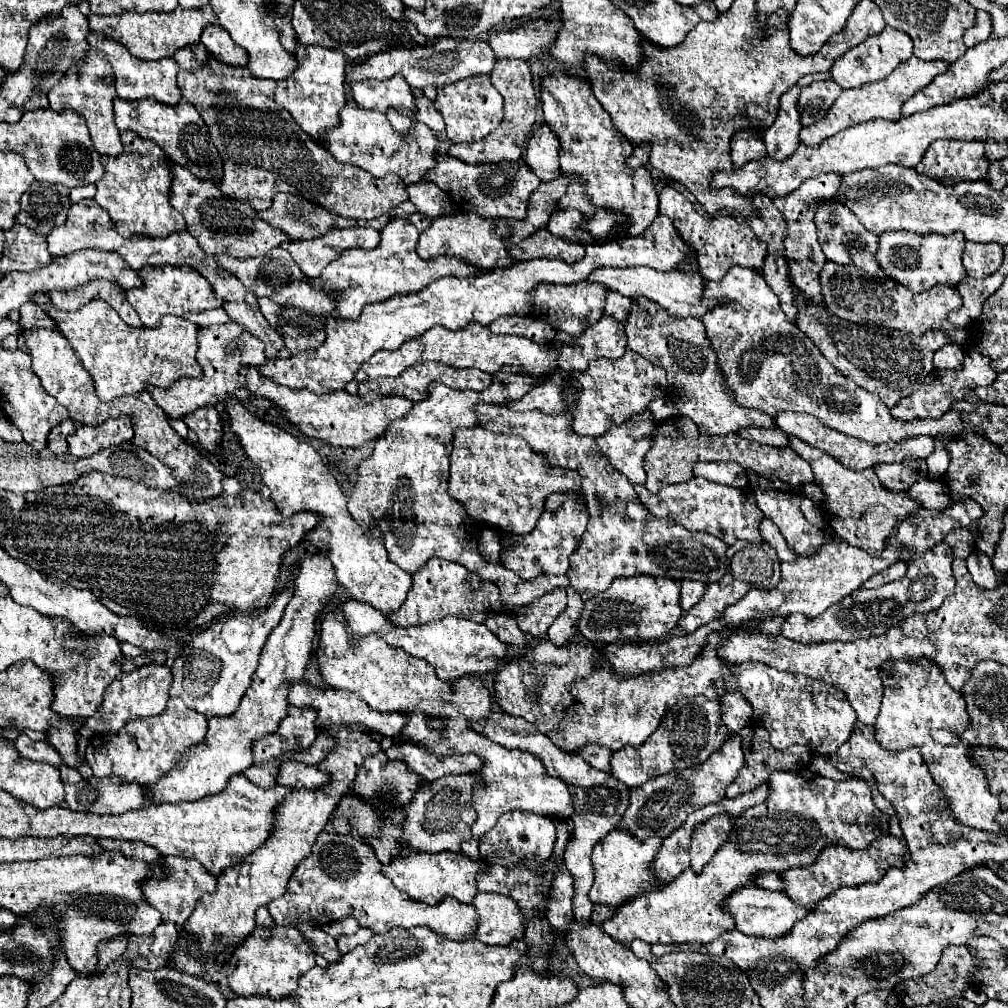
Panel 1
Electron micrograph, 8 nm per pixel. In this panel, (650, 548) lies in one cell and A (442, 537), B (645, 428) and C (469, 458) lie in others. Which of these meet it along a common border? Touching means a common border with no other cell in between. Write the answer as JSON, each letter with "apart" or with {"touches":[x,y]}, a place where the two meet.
{"A":{"touches":[488,403]},"B":{"touches":[611,463]},"C":{"touches":[536,451]}}

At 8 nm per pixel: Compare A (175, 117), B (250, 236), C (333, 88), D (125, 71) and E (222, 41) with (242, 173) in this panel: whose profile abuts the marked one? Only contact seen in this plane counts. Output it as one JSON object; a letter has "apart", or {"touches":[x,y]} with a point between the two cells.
{"A":{"touches":[200,117]},"B":{"touches":[235,199]},"C":{"touches":[291,115]},"D":{"touches":[178,84]},"E":{"touches":[225,61]}}

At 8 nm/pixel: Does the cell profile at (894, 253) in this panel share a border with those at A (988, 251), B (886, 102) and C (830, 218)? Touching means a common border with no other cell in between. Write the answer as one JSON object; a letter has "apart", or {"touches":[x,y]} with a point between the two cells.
{"A":{"touches":[961,259]},"B":"apart","C":{"touches":[876,260]}}

